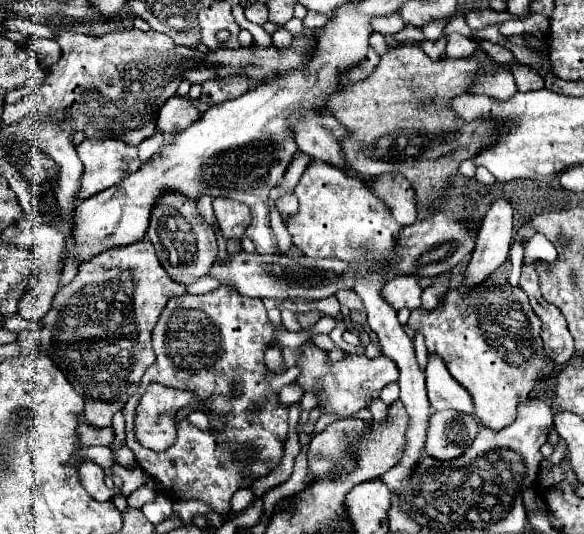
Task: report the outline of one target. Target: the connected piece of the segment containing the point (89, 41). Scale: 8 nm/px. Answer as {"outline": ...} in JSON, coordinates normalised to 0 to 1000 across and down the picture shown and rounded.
{"outline":[[[92,47],[92,77],[103,84],[106,92],[106,107],[99,110],[99,118],[92,118],[82,129],[79,152],[72,159],[72,170],[65,178],[48,178],[31,193],[31,223],[48,219],[51,212],[72,212],[82,215],[89,223],[106,223],[106,227],[120,227],[127,245],[144,245],[147,257],[205,257],[216,260],[226,272],[243,268],[247,260],[260,257],[267,249],[267,189],[271,200],[291,185],[291,178],[301,174],[308,152],[322,148],[325,155],[349,155],[356,148],[380,148],[380,144],[394,144],[394,140],[421,140],[425,152],[466,152],[469,144],[497,133],[497,129],[514,129],[524,110],[524,103],[531,103],[531,92],[503,92],[503,88],[490,88],[490,92],[476,92],[469,84],[462,88],[411,88],[411,92],[387,92],[377,88],[370,96],[342,96],[342,92],[325,92],[325,88],[312,88],[295,81],[295,73],[281,62],[271,58],[240,58],[240,54],[205,54],[195,62],[182,62],[171,69],[154,69],[154,66],[140,66],[130,62],[123,51],[103,51]]]}

